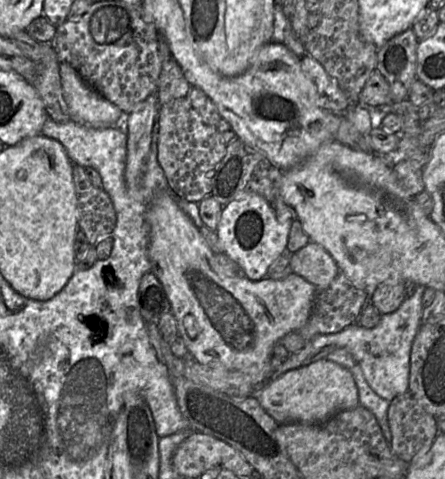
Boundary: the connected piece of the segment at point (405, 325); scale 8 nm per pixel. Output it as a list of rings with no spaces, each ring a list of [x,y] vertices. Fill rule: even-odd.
[[[423,285],[413,286],[401,305],[394,312],[381,315],[378,324],[373,328],[366,329],[355,322],[337,333],[312,336],[302,349],[288,355],[281,366],[253,386],[255,394],[288,370],[308,365],[323,358],[326,359],[329,353],[338,348],[344,348],[352,355],[360,366],[367,384],[379,397],[390,402],[395,397],[408,392],[410,351],[420,326],[422,294],[425,288]]]

